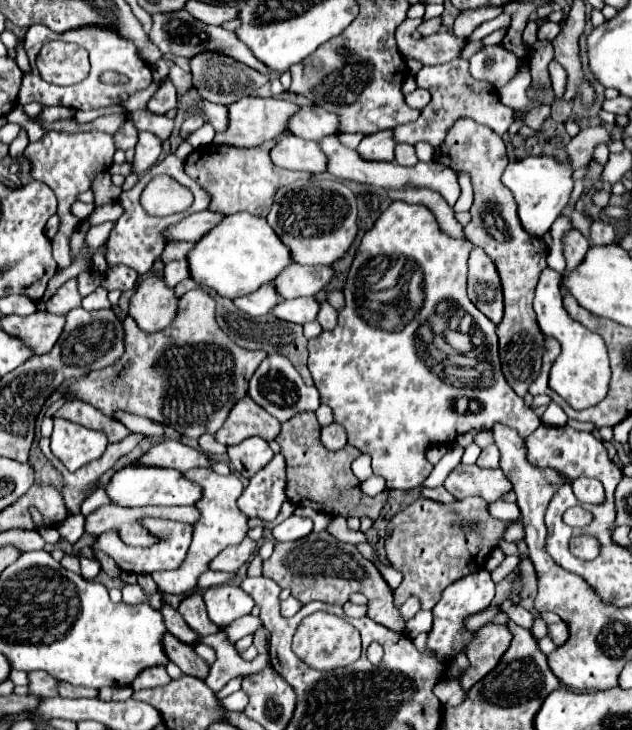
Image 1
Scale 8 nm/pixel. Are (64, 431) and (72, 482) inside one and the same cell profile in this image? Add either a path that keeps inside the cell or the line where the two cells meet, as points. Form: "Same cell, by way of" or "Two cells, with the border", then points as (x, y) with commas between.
Two cells, with the border (50, 439), (53, 455), (70, 472), (75, 472), (83, 465), (99, 459), (106, 451), (108, 444)

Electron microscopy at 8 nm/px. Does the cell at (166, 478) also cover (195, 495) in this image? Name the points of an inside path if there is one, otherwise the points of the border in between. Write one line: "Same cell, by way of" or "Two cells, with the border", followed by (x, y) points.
Same cell, by way of (179, 494)

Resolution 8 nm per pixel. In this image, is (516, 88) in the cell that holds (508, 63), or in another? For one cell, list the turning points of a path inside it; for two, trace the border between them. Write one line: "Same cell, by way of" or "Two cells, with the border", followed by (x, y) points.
Two cells, with the border (498, 91), (505, 87), (505, 85), (507, 85), (519, 73), (521, 67), (529, 64)

